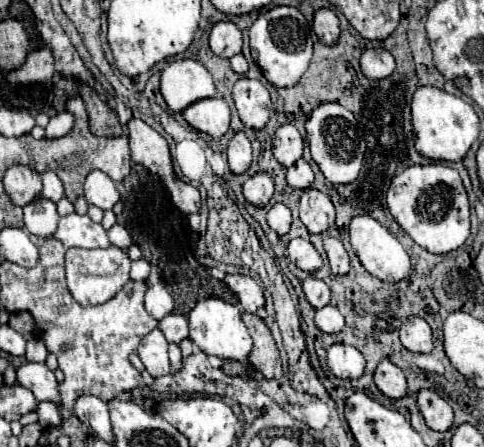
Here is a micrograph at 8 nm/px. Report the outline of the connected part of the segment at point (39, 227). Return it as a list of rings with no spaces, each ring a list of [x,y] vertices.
[[[36,199],[24,207],[24,229],[36,237],[52,237],[58,225],[56,203],[48,199]]]

